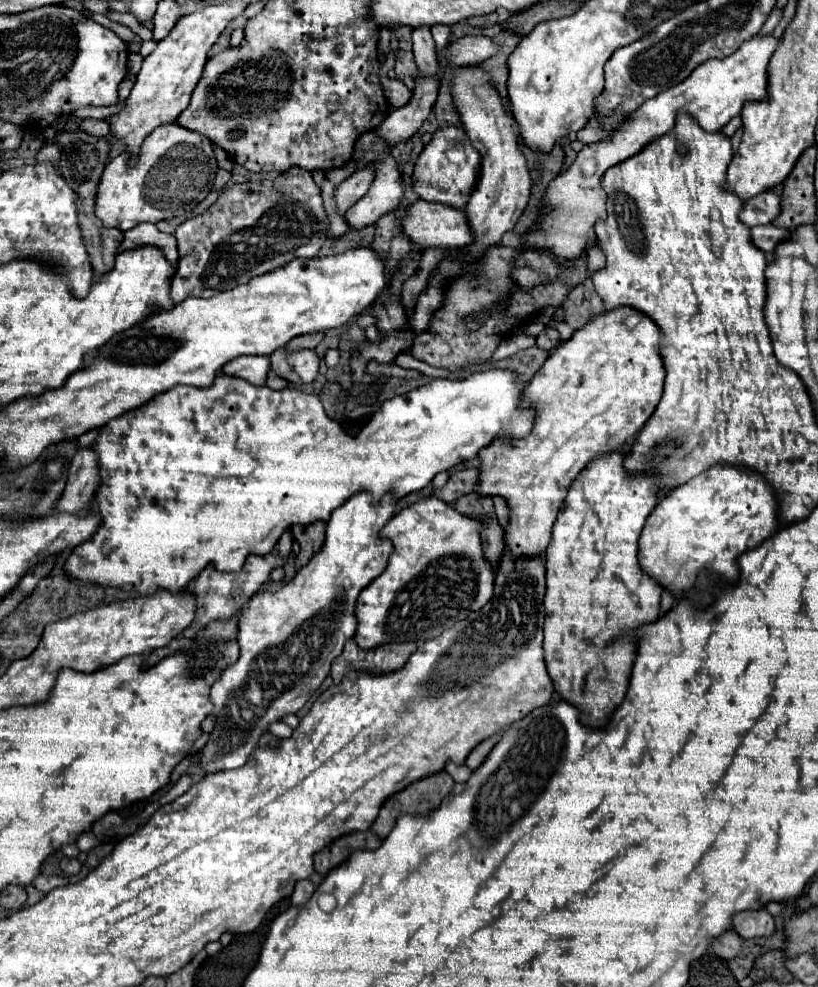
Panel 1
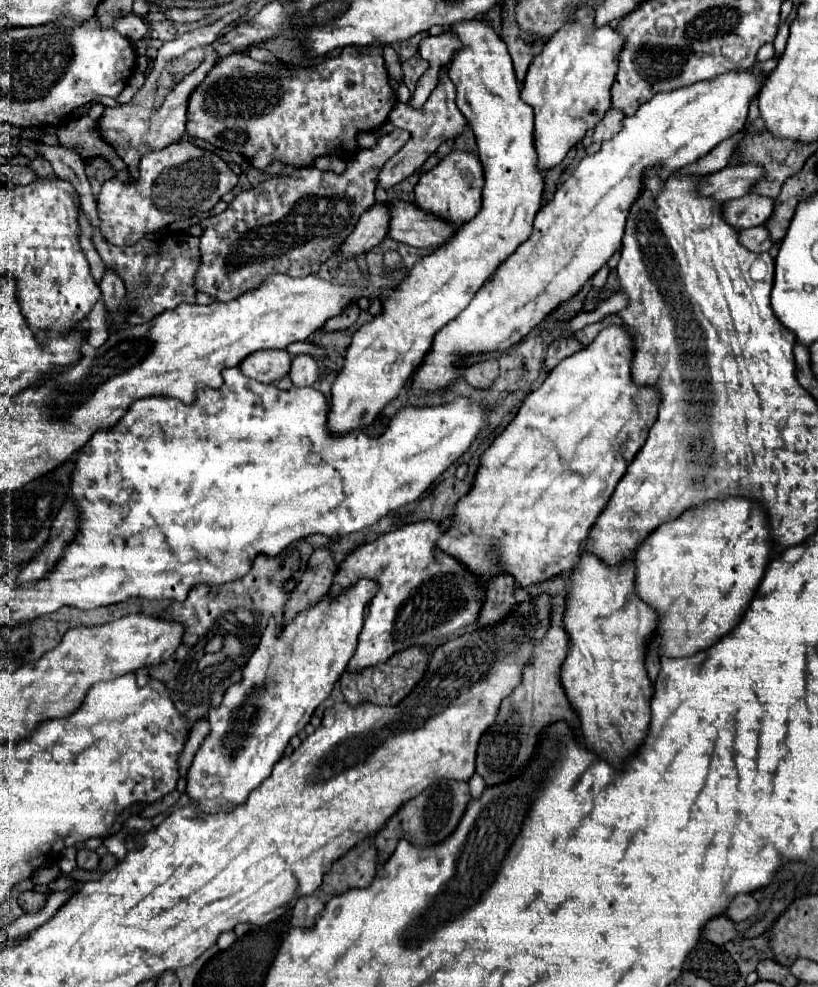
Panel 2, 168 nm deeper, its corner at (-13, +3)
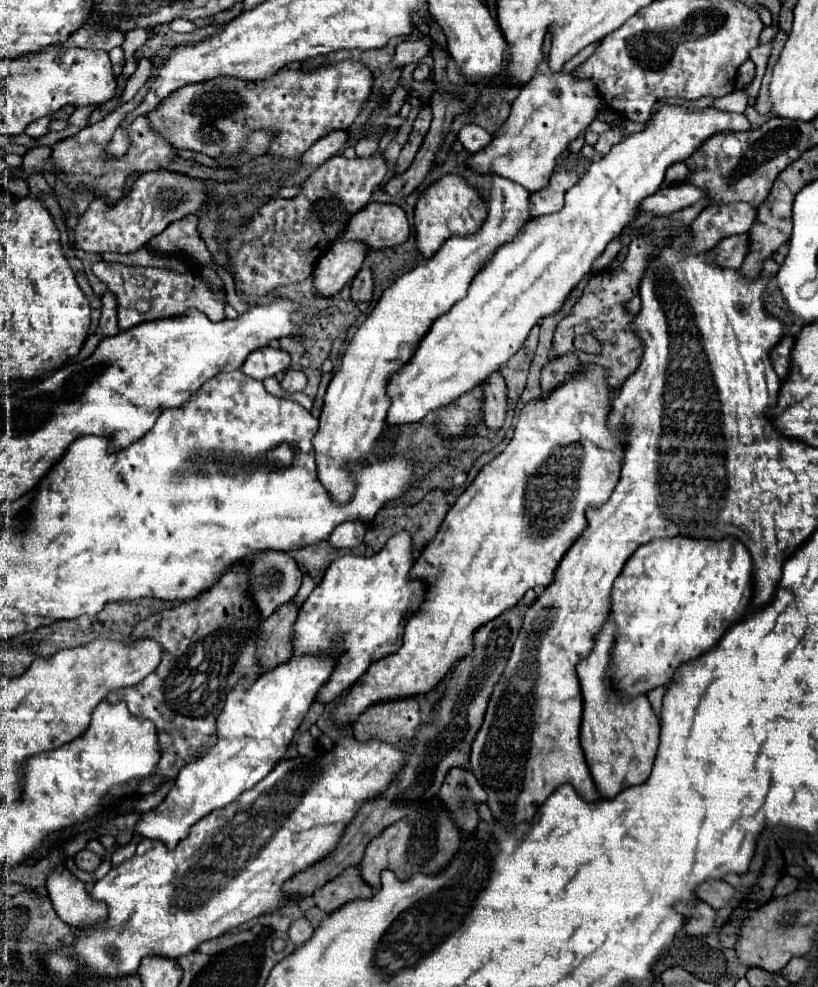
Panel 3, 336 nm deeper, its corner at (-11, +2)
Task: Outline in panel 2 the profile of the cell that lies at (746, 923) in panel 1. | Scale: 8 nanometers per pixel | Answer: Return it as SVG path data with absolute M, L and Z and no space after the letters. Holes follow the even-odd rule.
M738 894L732 904L728 906L728 918L734 920L736 924L748 920L750 916L754 916L758 912L758 902L750 896L750 894Z

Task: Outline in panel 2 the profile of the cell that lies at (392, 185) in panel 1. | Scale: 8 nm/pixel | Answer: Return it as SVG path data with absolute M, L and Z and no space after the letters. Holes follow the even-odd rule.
M376 202L368 212L360 216L354 232L342 244L340 248L342 258L352 258L378 246L382 238L388 234L388 226L390 226L390 206Z

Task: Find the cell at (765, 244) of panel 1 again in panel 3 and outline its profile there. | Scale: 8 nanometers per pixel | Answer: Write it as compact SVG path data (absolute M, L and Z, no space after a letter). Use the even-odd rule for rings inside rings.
M746 235L726 237L714 247L714 253L718 253L718 265L726 265L730 269L738 269L742 265L746 251L748 251Z

